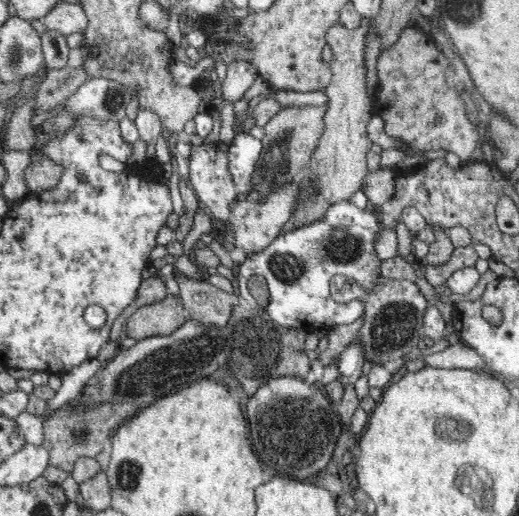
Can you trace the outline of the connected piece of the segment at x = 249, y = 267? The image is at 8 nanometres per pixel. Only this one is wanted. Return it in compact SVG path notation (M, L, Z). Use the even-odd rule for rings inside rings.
M338 202L326 208L326 214L322 220L312 222L306 219L308 226L290 230L284 234L280 233L268 247L260 252L254 252L248 255L238 270L238 286L240 290L240 299L246 309L252 311L264 312L268 318L272 319L284 327L294 328L299 332L310 330L310 328L329 330L337 324L353 323L360 315L363 314L364 305L360 297L352 299L346 303L338 303L331 297L329 288L330 280L334 275L344 275L355 280L356 285L363 290L372 290L377 278L381 274L380 260L376 254L376 238L380 234L379 214L374 210L362 210L352 202ZM260 276L266 282L268 288L268 300L266 304L260 304L258 298L252 294L250 284L254 278Z

